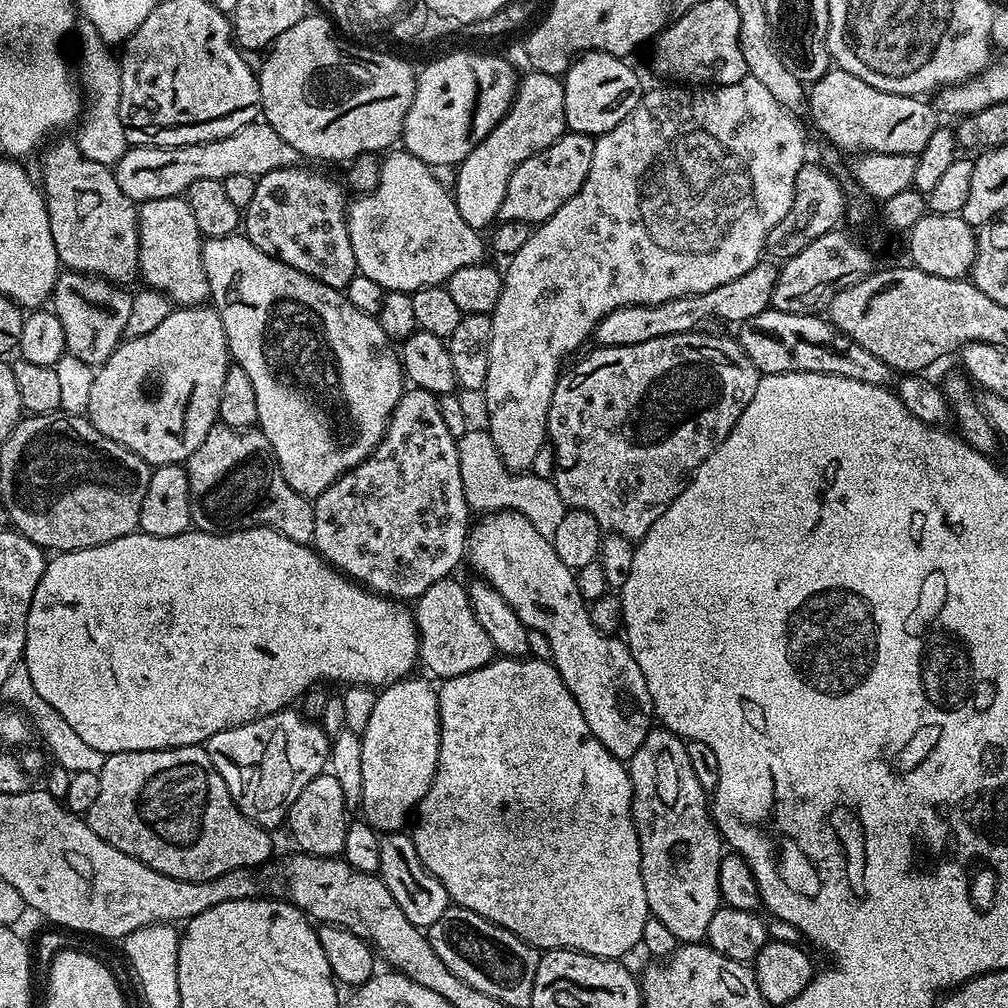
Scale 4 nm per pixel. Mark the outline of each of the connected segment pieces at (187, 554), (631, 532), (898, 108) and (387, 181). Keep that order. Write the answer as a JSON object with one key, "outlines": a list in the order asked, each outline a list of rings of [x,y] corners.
{"outlines":[[[[242,528],[223,534],[189,530],[170,538],[137,530],[102,546],[53,555],[45,563],[44,573],[28,607],[22,663],[30,670],[34,690],[38,690],[38,694],[42,694],[42,698],[46,698],[46,702],[50,702],[50,706],[74,726],[78,738],[82,738],[86,746],[105,754],[185,748],[187,744],[203,745],[207,741],[210,735],[208,724],[235,726],[257,720],[259,716],[285,711],[292,699],[303,697],[305,692],[321,683],[320,664],[324,664],[328,672],[340,672],[348,684],[384,686],[407,677],[408,667],[418,660],[418,633],[413,613],[404,608],[407,607],[395,599],[357,586],[321,559],[309,545],[294,542],[272,528]]],[[[693,330],[682,334],[666,334],[666,338],[650,338],[650,342],[642,342],[638,346],[610,346],[609,348],[593,347],[589,356],[584,356],[572,369],[561,371],[560,378],[554,386],[554,398],[550,398],[548,411],[547,439],[552,444],[552,473],[550,479],[554,492],[563,500],[568,508],[581,508],[600,523],[605,533],[621,536],[631,542],[638,542],[648,533],[650,526],[664,513],[665,508],[678,498],[678,494],[688,483],[690,474],[702,461],[717,448],[734,430],[742,410],[750,406],[750,398],[754,398],[754,390],[758,390],[761,373],[750,362],[750,358],[742,350],[739,339],[728,336],[711,336],[705,330]]],[[[835,66],[816,84],[807,89],[807,115],[812,115],[816,128],[832,144],[849,148],[849,153],[881,152],[882,154],[910,154],[916,156],[926,146],[938,127],[938,113],[927,99],[902,94],[890,94],[854,78],[846,70]]],[[[392,150],[387,153],[383,157],[381,166],[380,166],[380,177],[378,178],[378,182],[372,187],[372,190],[370,192],[366,192],[360,195],[357,195],[355,198],[356,201],[349,203],[347,205],[346,211],[348,213],[348,233],[350,234],[350,246],[354,246],[354,258],[356,259],[356,267],[358,269],[359,275],[365,276],[366,278],[370,278],[370,282],[378,282],[378,286],[382,286],[384,288],[385,293],[389,292],[407,292],[409,294],[416,292],[420,288],[431,288],[433,286],[440,286],[443,285],[447,280],[450,278],[450,274],[454,274],[454,270],[462,270],[462,266],[470,266],[471,264],[479,264],[481,261],[485,259],[484,256],[484,248],[486,252],[486,244],[484,241],[484,244],[482,241],[480,241],[481,233],[477,231],[477,229],[474,229],[466,224],[466,222],[463,221],[463,218],[461,214],[458,212],[458,206],[455,204],[455,198],[453,196],[453,193],[449,191],[448,188],[444,189],[444,184],[442,181],[439,180],[438,177],[435,176],[433,169],[428,165],[426,162],[422,162],[418,158],[414,158],[411,156],[409,152],[403,151],[403,150]]]]}

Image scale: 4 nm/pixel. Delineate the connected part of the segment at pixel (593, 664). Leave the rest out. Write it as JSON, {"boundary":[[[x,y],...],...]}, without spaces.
{"boundary":[[[525,523],[524,536],[520,536],[520,528],[516,524],[500,524],[496,528],[496,556],[480,556],[476,564],[485,572],[487,583],[500,592],[517,617],[528,630],[543,634],[549,644],[551,663],[555,664],[562,682],[570,690],[574,702],[578,702],[578,710],[582,710],[582,718],[586,718],[586,726],[619,760],[628,762],[642,746],[646,734],[650,730],[648,716],[653,715],[650,690],[646,690],[646,678],[642,670],[638,670],[638,662],[634,662],[632,652],[623,639],[615,640],[612,634],[605,634],[596,628],[591,620],[589,605],[577,588],[573,569],[567,568],[552,549],[549,537],[538,534],[534,526]]]}

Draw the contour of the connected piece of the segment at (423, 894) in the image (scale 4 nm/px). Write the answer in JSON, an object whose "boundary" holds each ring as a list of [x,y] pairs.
{"boundary":[[[407,831],[386,832],[380,837],[380,849],[378,850],[380,859],[379,877],[383,880],[386,890],[402,906],[402,914],[410,918],[410,922],[415,928],[426,930],[450,907],[450,901],[446,894],[446,886],[426,866],[422,866],[422,858],[418,858],[418,850],[414,846],[411,835]]]}

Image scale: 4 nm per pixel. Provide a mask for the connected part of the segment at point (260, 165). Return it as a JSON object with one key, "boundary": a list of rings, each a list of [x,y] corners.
{"boundary":[[[253,122],[234,130],[221,140],[201,144],[187,144],[173,148],[132,146],[114,165],[116,181],[122,186],[122,194],[133,202],[184,196],[198,178],[225,180],[230,174],[250,174],[257,178],[270,174],[270,170],[290,168],[297,163],[298,154],[278,130],[266,122]]]}

